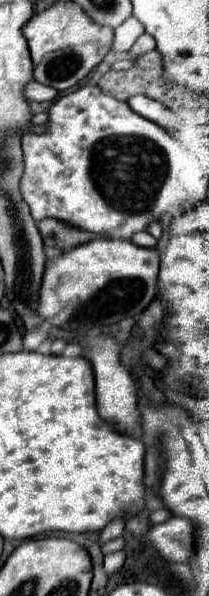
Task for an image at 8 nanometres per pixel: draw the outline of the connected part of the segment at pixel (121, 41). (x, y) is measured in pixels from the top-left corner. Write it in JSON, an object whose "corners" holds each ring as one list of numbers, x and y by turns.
{"corners":[[133,16,127,18,127,22,115,28,113,52,127,52,141,34,143,34,143,26,139,24,139,20,135,20]]}

